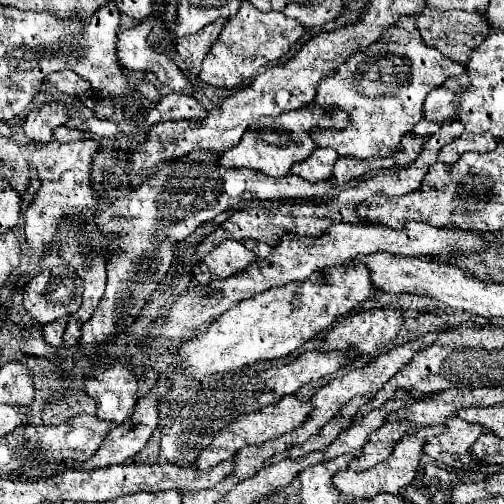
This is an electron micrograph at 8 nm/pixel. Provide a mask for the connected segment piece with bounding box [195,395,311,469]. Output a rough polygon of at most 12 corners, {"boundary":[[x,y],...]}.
{"boundary":[[295,395],[239,415],[201,447],[211,469],[241,447],[299,427],[311,405]]}

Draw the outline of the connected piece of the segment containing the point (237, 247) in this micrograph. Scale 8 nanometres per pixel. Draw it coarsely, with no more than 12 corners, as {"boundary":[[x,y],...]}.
{"boundary":[[225,239],[193,275],[199,283],[241,273],[255,253]]}

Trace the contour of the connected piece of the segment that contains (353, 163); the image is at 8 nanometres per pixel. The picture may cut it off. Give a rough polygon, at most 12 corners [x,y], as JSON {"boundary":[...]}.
{"boundary":[[339,157],[333,179],[339,185],[365,175],[373,159]]}

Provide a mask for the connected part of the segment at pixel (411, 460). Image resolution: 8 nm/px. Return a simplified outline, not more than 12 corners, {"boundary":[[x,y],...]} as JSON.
{"boundary":[[443,425],[405,435],[391,457],[355,473],[339,471],[333,487],[351,499],[401,493],[415,475],[425,439]]}

